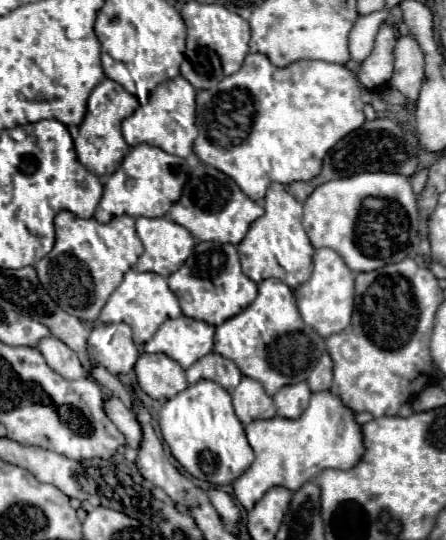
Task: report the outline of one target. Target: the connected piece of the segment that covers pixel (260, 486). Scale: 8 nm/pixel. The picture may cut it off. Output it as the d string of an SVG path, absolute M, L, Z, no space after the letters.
M329 390L313 392L307 410L299 418L287 420L275 416L269 420L255 420L245 426L245 434L255 452L255 460L233 484L235 498L245 510L251 510L251 506L255 506L255 502L271 486L287 486L289 490L297 490L303 482L315 480L325 468L353 468L365 452L363 432L355 422L353 410Z

